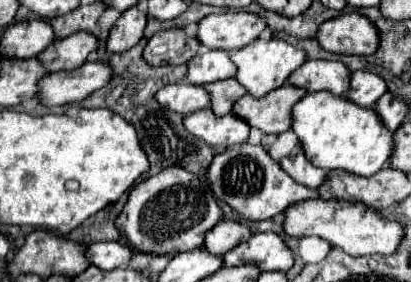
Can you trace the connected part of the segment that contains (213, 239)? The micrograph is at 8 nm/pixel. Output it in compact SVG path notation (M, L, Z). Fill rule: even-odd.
M219 221L211 231L207 231L205 247L215 255L225 255L235 245L251 237L251 229L239 221Z

